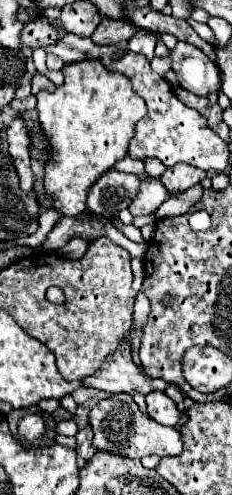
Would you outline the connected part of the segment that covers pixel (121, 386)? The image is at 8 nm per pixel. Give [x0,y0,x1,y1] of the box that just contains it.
[82,350,166,394]

